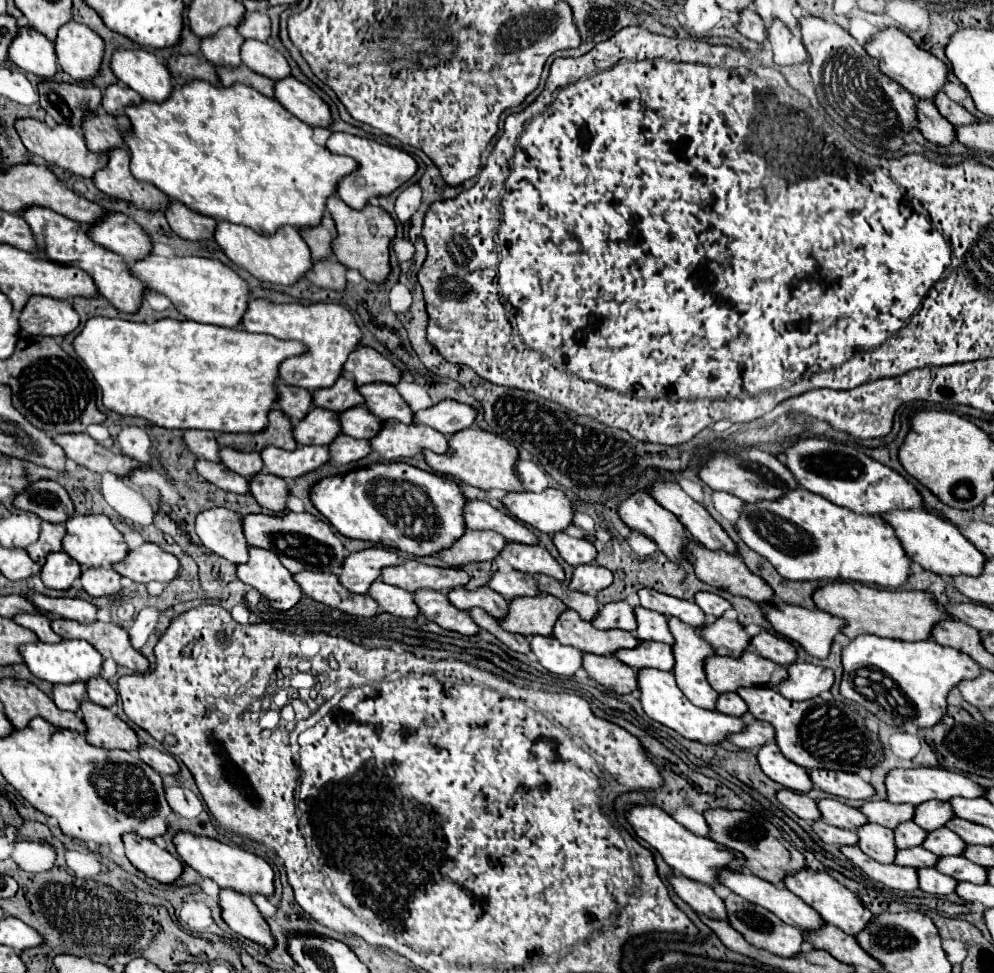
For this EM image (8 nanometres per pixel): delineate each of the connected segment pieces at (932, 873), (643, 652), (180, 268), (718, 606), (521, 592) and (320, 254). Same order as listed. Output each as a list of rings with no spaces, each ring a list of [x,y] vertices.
[[[918,868],[918,880],[920,880],[920,890],[938,896],[954,892],[956,886],[956,880],[940,874],[936,868]]]
[[[640,640],[636,648],[620,648],[612,656],[616,656],[632,668],[672,670],[672,648],[664,642]]]
[[[150,254],[136,260],[130,266],[130,270],[136,278],[140,278],[140,282],[148,290],[164,294],[184,318],[194,322],[238,328],[244,308],[250,300],[248,284],[226,264],[212,258],[200,258],[200,256],[164,258],[158,254]]]
[[[696,592],[694,602],[702,608],[704,614],[714,616],[714,618],[722,616],[722,614],[730,608],[730,602],[728,602],[728,600],[724,600],[724,598],[718,596],[718,594],[712,594],[712,592]]]
[[[502,570],[492,572],[488,586],[492,590],[496,590],[498,594],[502,594],[506,600],[518,598],[518,596],[536,596],[538,588],[536,588],[536,580],[524,572],[516,572],[510,570],[508,574]]]
[[[330,214],[324,216],[324,220],[320,222],[320,228],[312,228],[312,232],[300,232],[300,234],[310,246],[314,260],[324,260],[328,256],[334,256],[332,240],[336,238],[336,228],[334,228],[334,220]]]

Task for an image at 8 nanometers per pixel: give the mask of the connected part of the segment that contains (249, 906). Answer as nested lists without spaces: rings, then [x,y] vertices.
[[[220,890],[220,906],[224,922],[240,936],[260,944],[266,950],[276,948],[276,938],[270,932],[268,922],[256,908],[256,904],[248,896],[240,896],[238,892]]]

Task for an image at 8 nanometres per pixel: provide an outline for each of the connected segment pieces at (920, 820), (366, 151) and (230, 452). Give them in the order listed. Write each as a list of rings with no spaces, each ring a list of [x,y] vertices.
[[[926,800],[922,804],[918,804],[914,808],[914,818],[912,822],[916,822],[920,828],[924,830],[936,830],[942,828],[950,818],[954,816],[952,808],[948,802],[940,802],[940,800]]]
[[[332,132],[326,142],[326,148],[332,150],[334,154],[350,156],[360,164],[358,172],[354,172],[352,176],[346,176],[346,180],[340,182],[340,188],[336,192],[354,210],[362,210],[370,202],[370,198],[380,198],[380,196],[392,194],[396,188],[400,188],[404,182],[408,182],[418,170],[416,160],[412,156],[408,156],[406,152],[392,148],[392,146],[378,144],[374,140],[344,134],[344,132]]]
[[[222,446],[218,454],[220,454],[220,462],[224,462],[232,472],[246,478],[258,474],[264,468],[258,452],[240,452],[240,450]]]

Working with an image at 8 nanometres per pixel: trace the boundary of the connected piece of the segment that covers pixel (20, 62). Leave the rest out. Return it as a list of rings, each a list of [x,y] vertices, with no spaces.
[[[26,26],[20,28],[20,36],[16,36],[16,40],[10,44],[8,58],[24,72],[36,74],[44,80],[54,78],[58,70],[54,44],[40,32],[32,32],[32,28]]]

